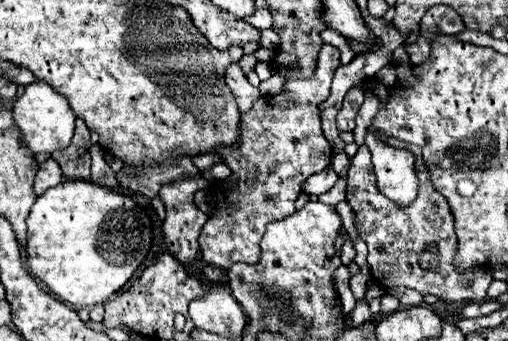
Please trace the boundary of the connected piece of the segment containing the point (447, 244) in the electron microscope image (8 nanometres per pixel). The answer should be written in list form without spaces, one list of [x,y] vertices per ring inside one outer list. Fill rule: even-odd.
[[[360,149],[356,153],[356,157],[352,159],[350,171],[348,171],[348,195],[346,201],[354,213],[354,227],[358,231],[358,235],[362,237],[362,241],[368,245],[368,265],[372,269],[372,277],[378,285],[382,287],[408,287],[418,291],[420,295],[436,295],[440,299],[446,301],[484,301],[486,299],[486,289],[492,283],[492,275],[488,269],[472,269],[466,273],[458,273],[454,267],[454,255],[456,255],[456,233],[454,233],[454,217],[450,213],[448,201],[432,187],[430,177],[428,177],[428,169],[420,159],[420,149],[418,149],[418,159],[416,159],[416,171],[420,177],[420,191],[418,197],[412,205],[408,207],[398,207],[396,203],[392,203],[390,199],[386,199],[384,195],[380,195],[378,187],[374,185],[374,171],[372,171],[372,161],[368,155],[368,149]]]

